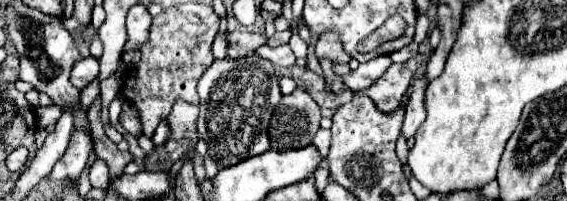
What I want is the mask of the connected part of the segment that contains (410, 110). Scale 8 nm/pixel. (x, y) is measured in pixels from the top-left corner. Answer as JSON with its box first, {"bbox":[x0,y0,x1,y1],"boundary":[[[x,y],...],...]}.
{"bbox":[403,72,429,138],"boundary":[[[421,72],[415,82],[413,82],[413,92],[411,92],[411,100],[405,108],[405,120],[403,120],[403,136],[405,138],[411,138],[415,136],[415,132],[419,130],[419,126],[423,124],[425,120],[425,108],[423,108],[423,98],[425,98],[425,90],[429,86],[429,80],[425,78],[425,72]]]}

